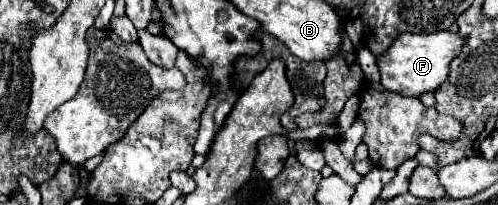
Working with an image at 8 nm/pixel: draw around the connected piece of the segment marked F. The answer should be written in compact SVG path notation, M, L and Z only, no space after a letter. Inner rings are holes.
M435 32L435 34L401 34L383 58L377 60L381 70L381 84L405 96L421 96L425 92L435 92L449 74L449 64L459 56L465 38L459 32Z

